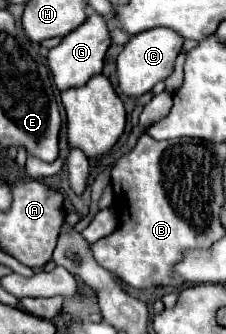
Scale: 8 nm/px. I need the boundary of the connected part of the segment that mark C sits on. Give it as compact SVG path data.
M152 28L150 32L132 36L118 56L120 90L128 96L142 96L150 92L158 82L164 82L174 72L174 62L182 50L182 44L182 36L178 36L178 32L170 32L170 28Z

